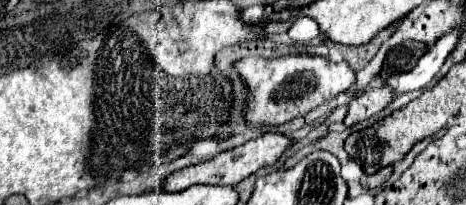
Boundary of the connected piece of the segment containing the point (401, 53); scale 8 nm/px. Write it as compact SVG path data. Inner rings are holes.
M406 40L406 42L398 44L396 48L392 48L386 54L382 76L392 76L392 74L398 74L398 72L412 70L416 66L418 58L424 54L424 50L426 50L424 44L412 42L412 40Z

